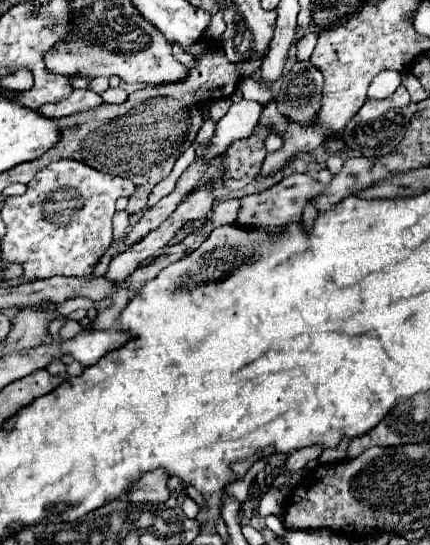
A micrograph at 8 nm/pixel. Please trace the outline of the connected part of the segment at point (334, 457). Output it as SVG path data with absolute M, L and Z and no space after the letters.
M342 439L341 443L339 443L339 446L337 446L335 449L325 449L321 456L319 457L319 460L322 464L326 463L336 463L344 461L347 457L346 451L347 447L349 447L351 443L350 439Z

